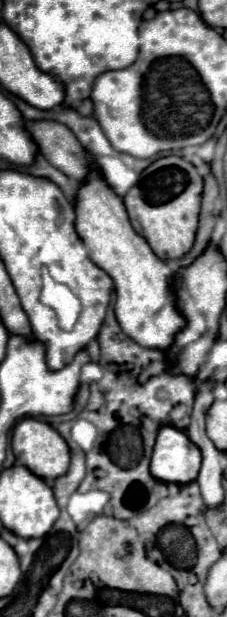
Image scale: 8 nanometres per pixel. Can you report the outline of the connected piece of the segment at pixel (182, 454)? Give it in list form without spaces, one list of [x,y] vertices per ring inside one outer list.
[[[162,427],[154,445],[150,473],[164,481],[176,485],[188,485],[196,479],[200,471],[200,449],[184,435],[184,431],[174,427]]]

